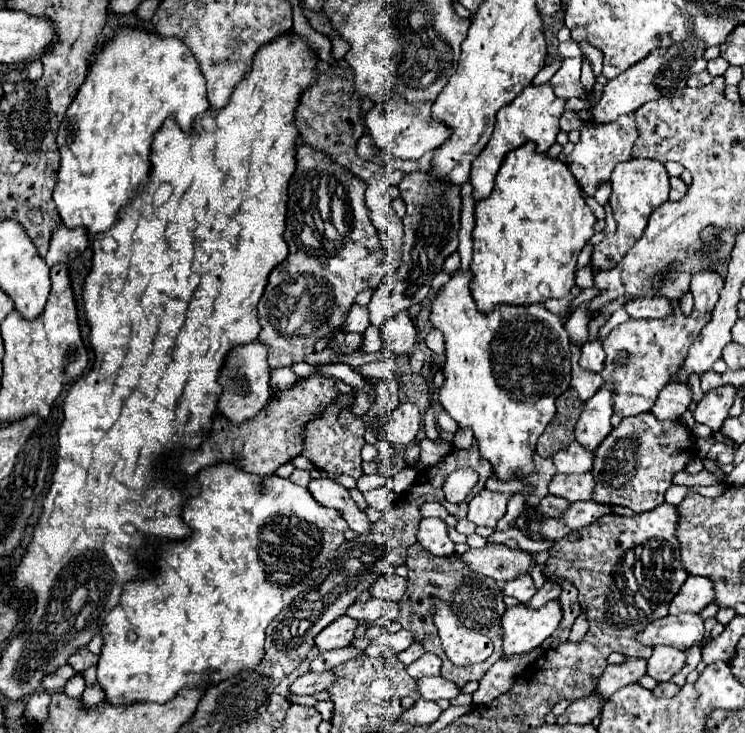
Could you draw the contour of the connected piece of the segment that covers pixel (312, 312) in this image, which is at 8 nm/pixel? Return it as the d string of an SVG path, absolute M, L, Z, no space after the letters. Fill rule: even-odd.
M307 144L297 148L295 160L297 170L289 182L285 234L289 256L273 268L269 284L257 304L261 324L259 340L269 348L267 358L271 368L293 366L313 354L315 344L321 338L341 330L355 296L363 290L375 290L387 274L383 268L385 252L363 200L367 184L347 172L347 168L335 164L325 152ZM329 220L331 224L333 220L341 220L335 226L337 236L325 232L325 224ZM283 282L287 282L285 288L289 288L287 298L285 290L281 290ZM299 316L303 320L301 326Z

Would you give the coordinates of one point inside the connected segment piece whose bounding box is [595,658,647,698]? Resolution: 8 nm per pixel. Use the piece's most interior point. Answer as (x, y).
(616, 676)

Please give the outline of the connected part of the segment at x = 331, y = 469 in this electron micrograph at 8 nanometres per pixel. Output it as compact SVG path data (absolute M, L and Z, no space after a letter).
M339 394L331 404L325 406L323 414L315 414L313 420L307 422L303 428L303 452L301 456L309 458L311 464L331 476L353 476L359 478L363 476L361 470L361 448L365 444L365 422L361 416L353 414L353 394Z

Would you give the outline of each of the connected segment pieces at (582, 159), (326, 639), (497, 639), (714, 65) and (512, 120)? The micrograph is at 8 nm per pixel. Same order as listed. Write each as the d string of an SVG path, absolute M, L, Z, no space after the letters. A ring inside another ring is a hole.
M621 116L615 122L609 124L599 124L593 128L583 128L581 130L581 140L575 144L575 150L567 156L567 166L573 172L573 176L581 182L581 188L587 196L593 196L597 190L597 184L603 180L609 180L613 168L619 162L625 162L631 158L631 148L637 138L637 128L635 128L635 116Z
M343 614L343 616L339 616L339 620L335 620L335 624L329 624L327 628L323 628L323 632L319 632L319 636L315 636L315 644L321 650L349 646L351 640L355 638L357 626L359 626L357 620L351 620Z
M415 544L407 550L405 564L409 568L409 576L407 576L407 592L399 600L401 626L405 630L409 630L415 636L415 640L425 646L425 650L437 654L443 660L443 670L441 670L443 678L455 682L459 688L463 688L463 684L469 680L481 680L481 676L503 656L503 630L499 626L499 618L503 618L503 612L507 606L503 602L501 586L497 584L497 580L491 580L487 576L479 576L477 572L471 572L471 568L451 568L453 562L449 558L431 556L431 552L423 552L423 548L419 548L419 546L415 548ZM435 600L443 600L445 604L449 604L449 608L461 620L463 626L491 638L491 642L495 644L495 650L485 662L473 664L467 668L459 668L459 666L451 664L451 660L447 660L447 654L443 652L439 634L435 632L435 624L431 620L431 604Z
M721 56L707 62L707 72L709 72L711 76L721 76L721 74L725 74L727 68L729 68L729 64L727 64L727 60L723 60Z
M541 84L541 86L527 86L519 94L519 98L515 98L511 104L503 106L497 112L495 130L493 130L493 136L491 136L489 144L483 148L483 152L471 164L471 186L473 186L471 196L473 196L475 202L485 200L485 196L491 194L497 170L499 170L503 158L511 150L523 146L527 140L535 142L537 152L547 152L549 146L555 144L555 136L559 134L559 118L565 110L563 106L565 106L565 100L557 98L549 84Z

